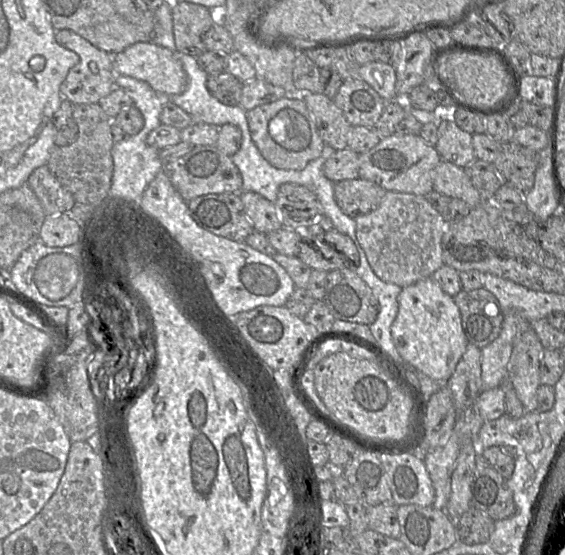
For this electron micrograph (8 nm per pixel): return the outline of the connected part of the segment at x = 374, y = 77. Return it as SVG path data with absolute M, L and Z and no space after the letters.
M374 60L356 66L356 77L369 84L384 101L396 100L396 70L390 63Z

